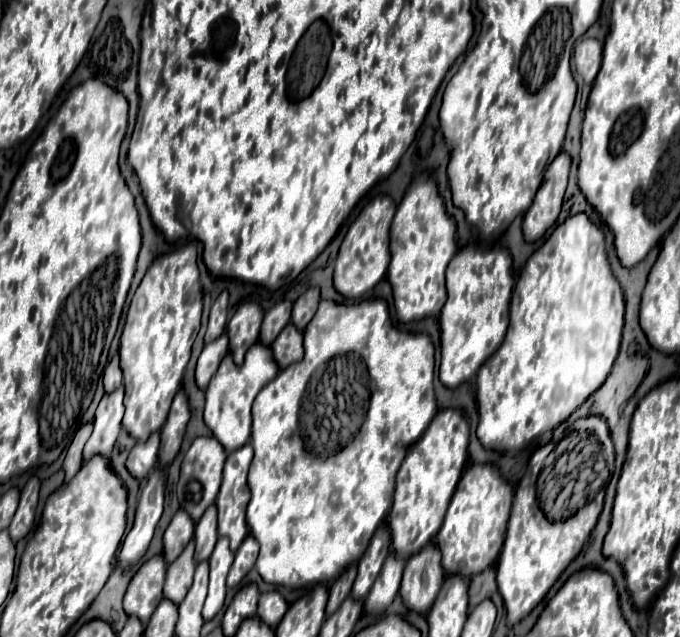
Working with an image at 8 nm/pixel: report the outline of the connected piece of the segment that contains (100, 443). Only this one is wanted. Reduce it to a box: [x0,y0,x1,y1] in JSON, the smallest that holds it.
[83,387,123,459]

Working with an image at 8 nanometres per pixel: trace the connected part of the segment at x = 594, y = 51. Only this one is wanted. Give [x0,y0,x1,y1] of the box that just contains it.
[575,39,603,83]

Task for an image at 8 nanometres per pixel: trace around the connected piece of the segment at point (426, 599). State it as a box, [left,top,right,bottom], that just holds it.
[399,543,445,613]

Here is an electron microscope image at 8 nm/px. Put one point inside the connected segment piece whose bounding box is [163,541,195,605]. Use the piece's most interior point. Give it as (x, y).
(179, 574)

